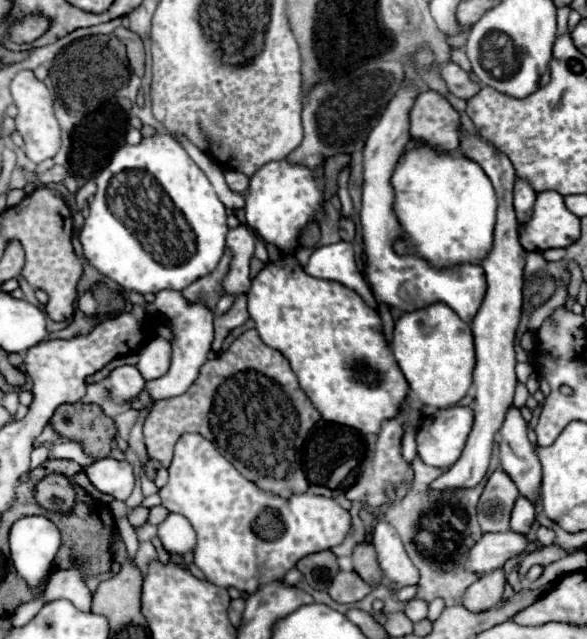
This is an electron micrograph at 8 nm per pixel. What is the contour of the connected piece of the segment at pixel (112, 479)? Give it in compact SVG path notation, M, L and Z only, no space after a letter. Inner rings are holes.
M111 456L89 464L85 468L85 474L97 486L97 490L111 494L115 500L121 500L121 502L125 502L129 498L129 494L133 490L133 482L135 482L131 464L127 464L127 460L119 462Z

